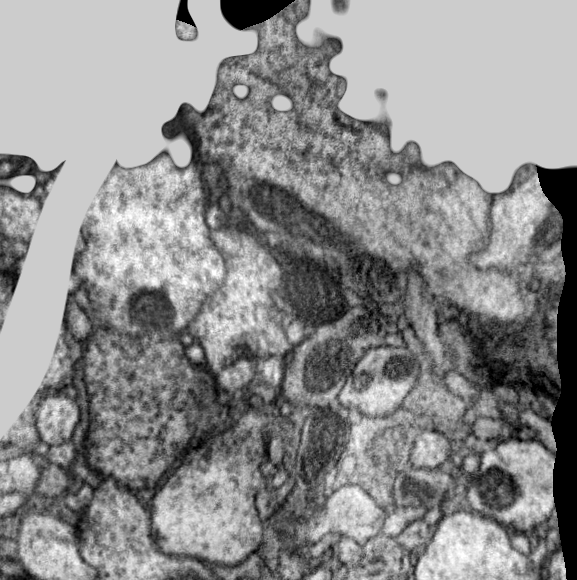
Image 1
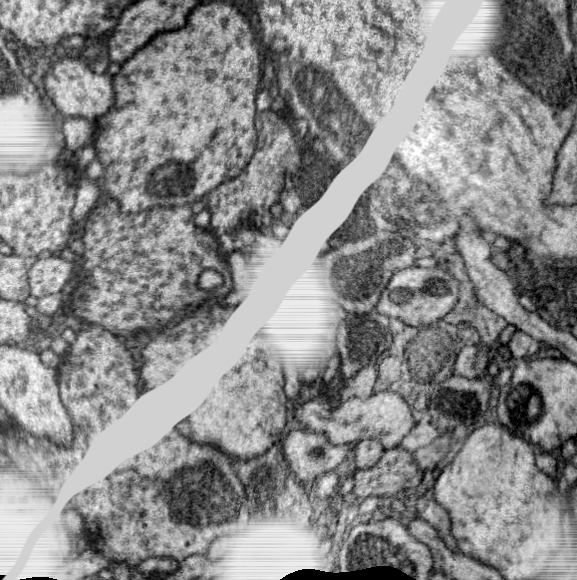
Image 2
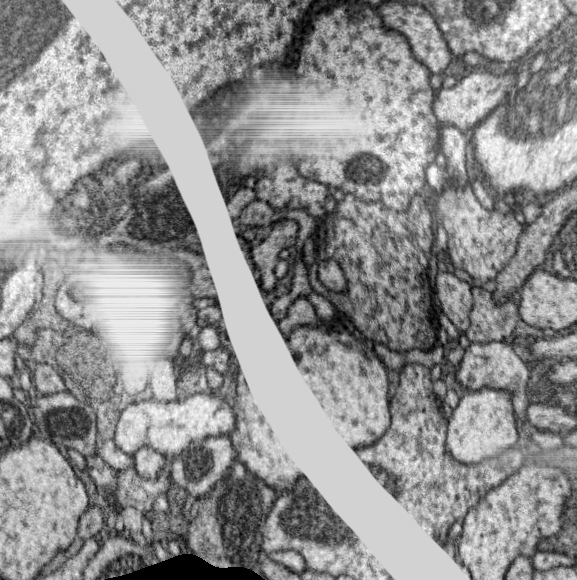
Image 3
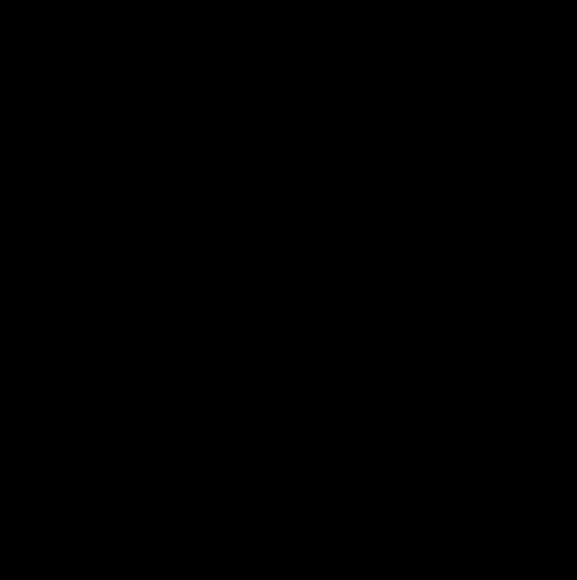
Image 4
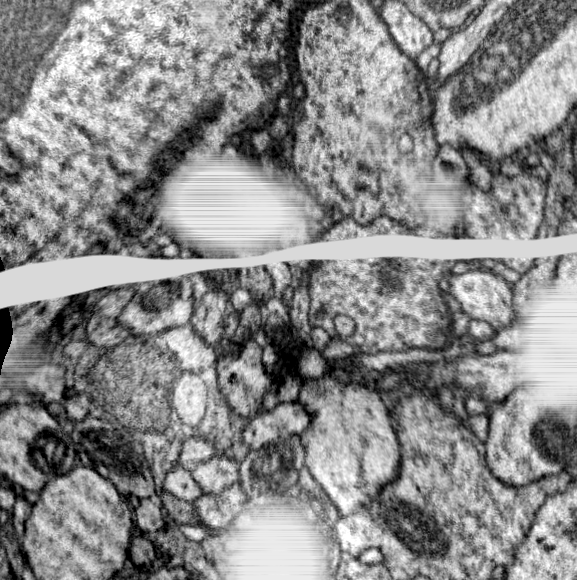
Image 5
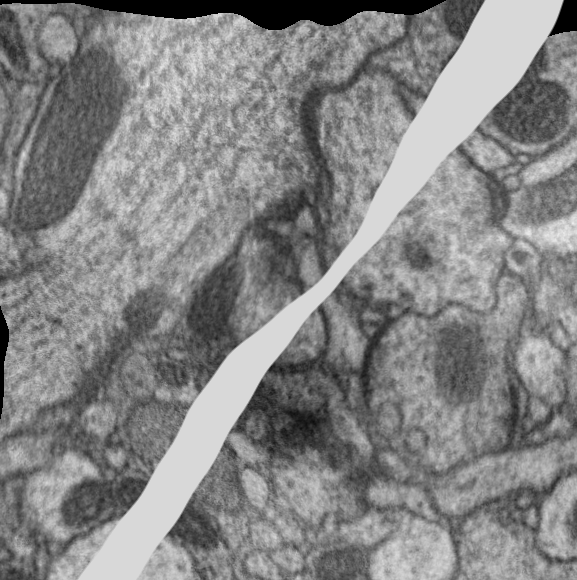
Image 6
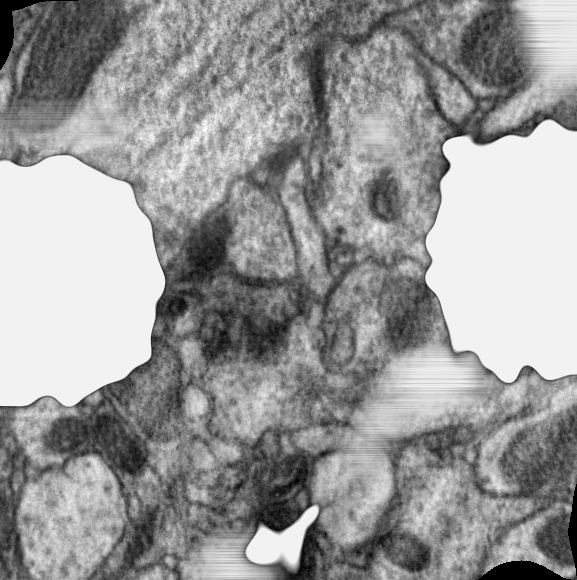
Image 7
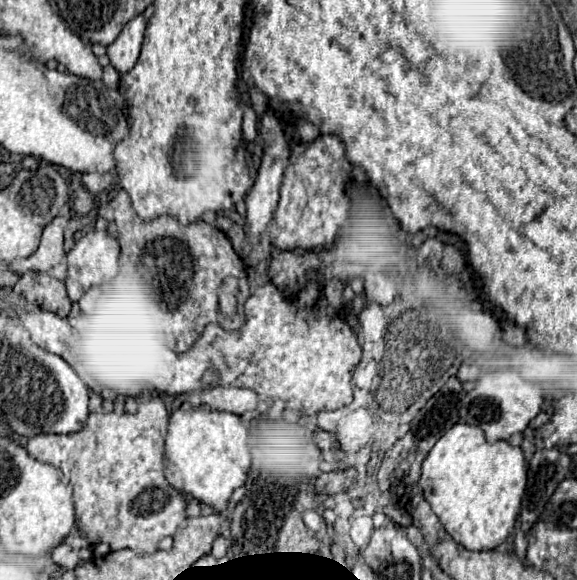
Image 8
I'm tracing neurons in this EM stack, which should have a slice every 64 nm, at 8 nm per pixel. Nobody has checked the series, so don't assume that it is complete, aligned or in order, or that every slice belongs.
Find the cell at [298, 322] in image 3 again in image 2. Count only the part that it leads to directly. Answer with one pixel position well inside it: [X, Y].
[292, 382]

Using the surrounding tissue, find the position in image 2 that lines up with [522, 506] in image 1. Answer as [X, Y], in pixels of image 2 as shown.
[549, 425]

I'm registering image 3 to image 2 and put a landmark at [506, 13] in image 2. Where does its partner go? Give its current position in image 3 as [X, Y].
[37, 5]

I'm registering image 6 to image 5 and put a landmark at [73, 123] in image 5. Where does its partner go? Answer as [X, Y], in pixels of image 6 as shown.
[112, 221]

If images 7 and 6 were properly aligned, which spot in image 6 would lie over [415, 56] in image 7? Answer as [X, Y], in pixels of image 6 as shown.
[401, 92]

